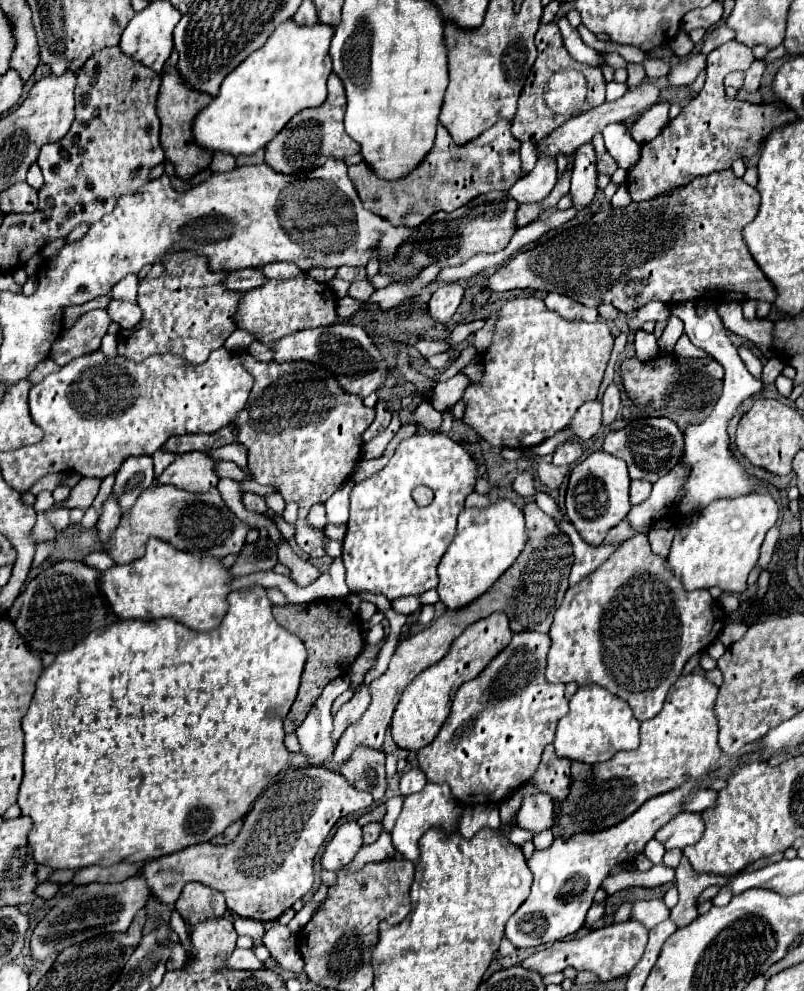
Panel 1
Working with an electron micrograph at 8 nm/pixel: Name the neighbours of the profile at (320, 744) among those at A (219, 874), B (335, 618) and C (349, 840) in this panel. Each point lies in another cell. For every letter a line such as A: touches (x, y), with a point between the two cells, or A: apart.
A: touches (316, 764)
B: touches (318, 698)
C: apart

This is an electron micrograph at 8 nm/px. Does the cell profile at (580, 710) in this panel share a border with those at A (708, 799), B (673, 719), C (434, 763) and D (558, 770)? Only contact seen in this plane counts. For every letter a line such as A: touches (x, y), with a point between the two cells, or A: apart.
A: apart
B: touches (623, 750)
C: touches (559, 719)
D: touches (560, 755)

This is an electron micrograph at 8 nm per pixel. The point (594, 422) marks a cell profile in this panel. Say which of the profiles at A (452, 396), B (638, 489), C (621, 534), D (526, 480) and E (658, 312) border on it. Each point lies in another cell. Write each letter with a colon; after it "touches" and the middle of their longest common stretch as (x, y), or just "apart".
A: apart
B: apart
C: apart
D: apart
E: apart

